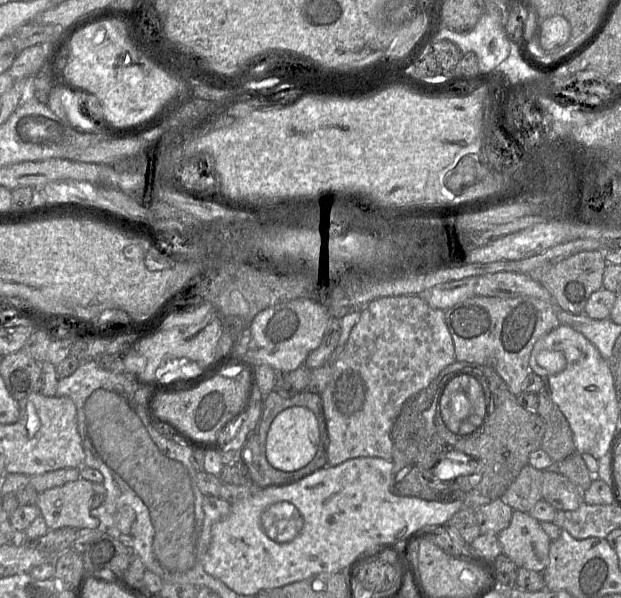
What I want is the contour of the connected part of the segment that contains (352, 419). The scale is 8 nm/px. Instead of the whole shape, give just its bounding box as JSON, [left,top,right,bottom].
[321,296,455,467]

